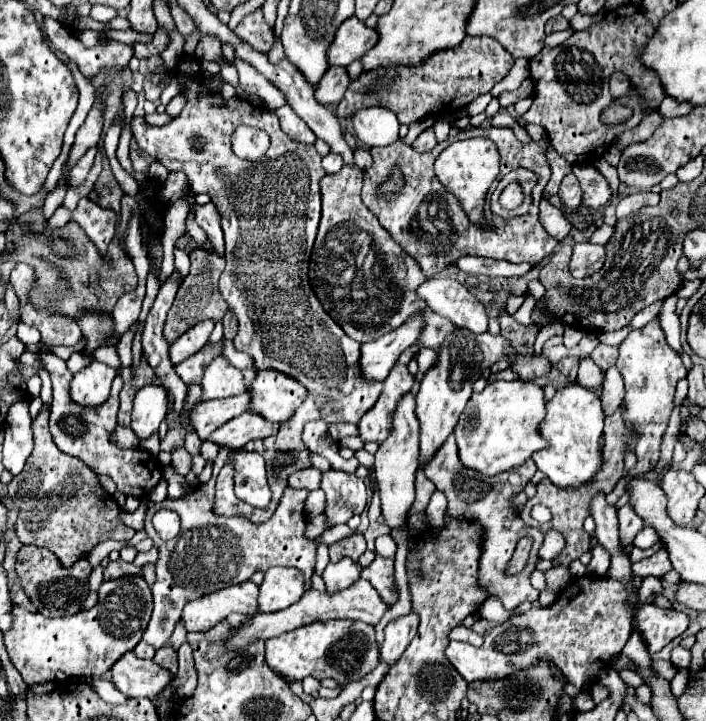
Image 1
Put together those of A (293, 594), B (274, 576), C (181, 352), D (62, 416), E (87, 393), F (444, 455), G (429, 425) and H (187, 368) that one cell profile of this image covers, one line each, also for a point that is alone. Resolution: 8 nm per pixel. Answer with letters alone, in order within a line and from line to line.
A B
C
D
E
F
G
H

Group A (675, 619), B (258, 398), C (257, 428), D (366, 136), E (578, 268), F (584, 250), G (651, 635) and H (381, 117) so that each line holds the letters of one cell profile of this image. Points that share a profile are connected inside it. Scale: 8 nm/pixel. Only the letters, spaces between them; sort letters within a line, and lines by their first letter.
A G
B
C
D H
E F

